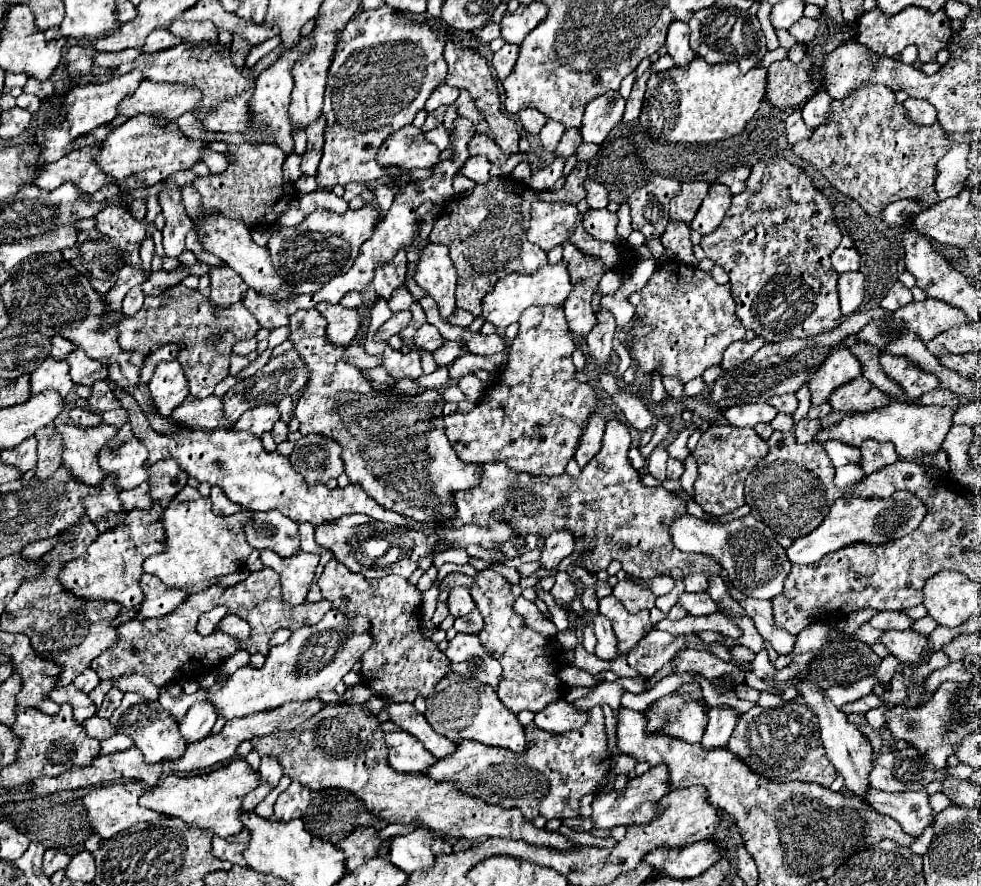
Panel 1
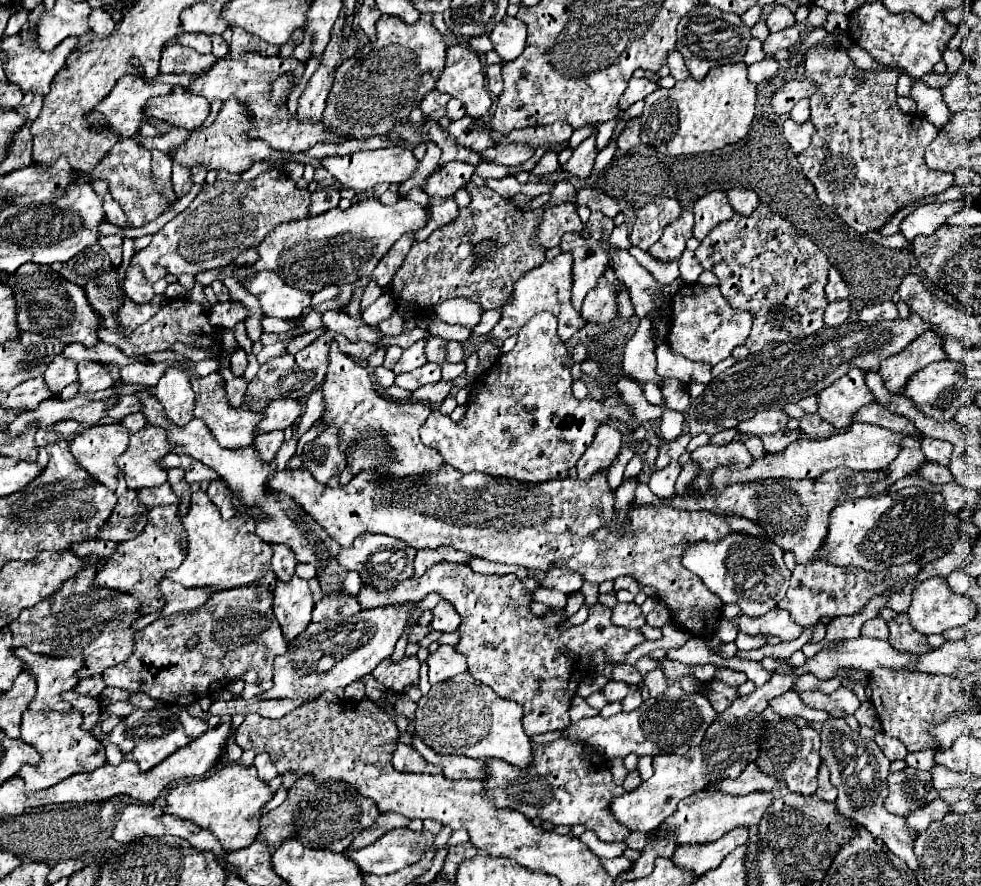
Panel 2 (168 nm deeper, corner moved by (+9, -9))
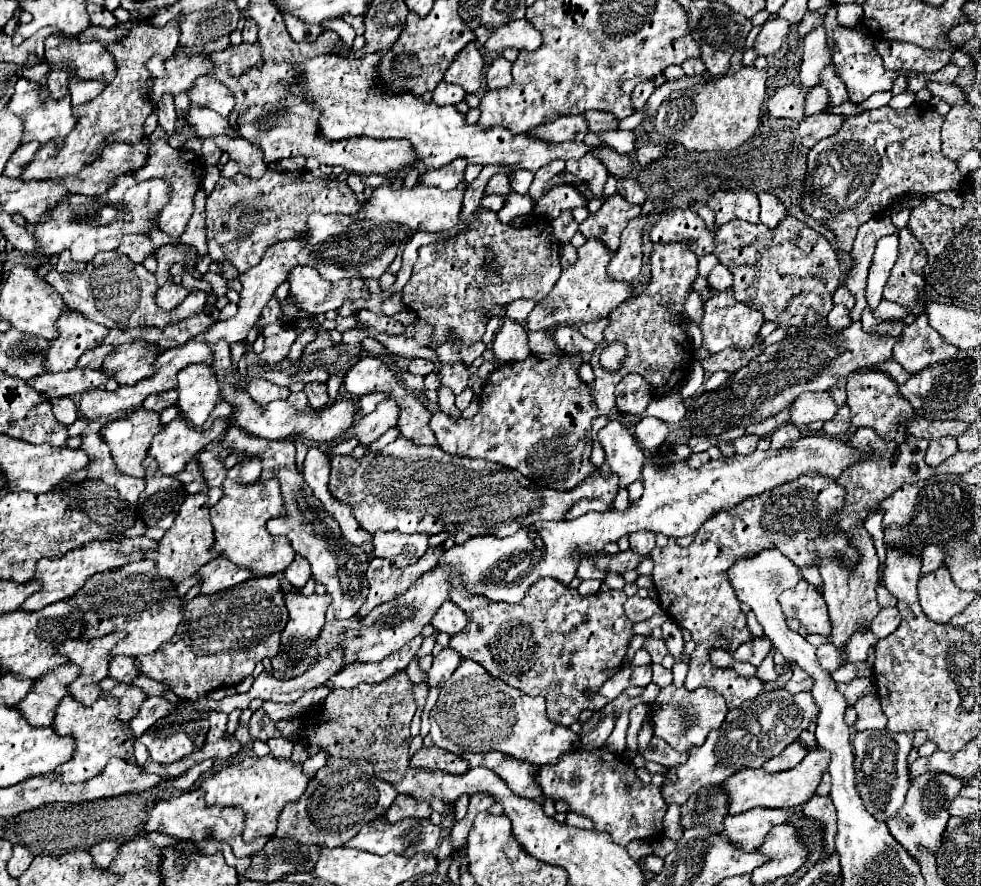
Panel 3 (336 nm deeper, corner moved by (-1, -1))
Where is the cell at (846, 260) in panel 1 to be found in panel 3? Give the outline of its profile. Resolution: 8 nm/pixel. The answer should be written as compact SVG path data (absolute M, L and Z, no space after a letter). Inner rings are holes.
M839 286L839 288L835 290L835 294L833 294L833 302L835 302L835 304L845 304L847 310L853 310L853 306L855 306L855 296L853 296L851 292L847 292L847 288Z

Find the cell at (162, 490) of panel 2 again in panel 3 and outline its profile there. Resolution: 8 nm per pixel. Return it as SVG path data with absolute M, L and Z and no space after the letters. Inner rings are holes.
M193 458L177 478L187 486L187 492L189 492L189 494L207 492L207 484L205 484L205 478L203 478L201 468L199 468L199 464L197 464L197 458Z

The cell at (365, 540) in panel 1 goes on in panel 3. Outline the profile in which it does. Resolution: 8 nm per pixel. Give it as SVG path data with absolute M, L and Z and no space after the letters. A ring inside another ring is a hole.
M375 532L373 558L387 558L395 566L415 564L429 546L429 534L401 534L401 532Z

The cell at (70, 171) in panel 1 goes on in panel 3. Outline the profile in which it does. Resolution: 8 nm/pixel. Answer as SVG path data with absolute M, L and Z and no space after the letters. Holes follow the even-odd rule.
M157 140L149 144L151 150L151 158L147 160L147 166L143 166L143 170L137 170L135 178L137 180L153 180L153 178L161 178L165 182L171 182L171 202L169 206L163 208L163 214L159 218L159 222L163 224L163 232L169 236L181 236L191 214L193 214L193 200L197 190L201 188L201 180L203 180L203 172L205 172L205 164L189 150L175 150L171 148L165 140Z

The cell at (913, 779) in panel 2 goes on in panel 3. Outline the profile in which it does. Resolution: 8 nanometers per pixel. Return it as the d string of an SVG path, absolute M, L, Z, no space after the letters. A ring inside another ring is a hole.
M925 774L911 782L911 788L907 792L905 806L899 810L899 814L886 821L891 836L915 858L917 850L925 846L931 854L937 854L941 846L941 836L949 820L949 804L957 798L963 782L957 778L951 778L947 774Z

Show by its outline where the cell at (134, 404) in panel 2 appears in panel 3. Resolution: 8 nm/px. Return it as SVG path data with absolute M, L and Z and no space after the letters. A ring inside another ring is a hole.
M169 390L167 394L152 394L148 396L142 404L142 407L154 412L163 412L169 406L177 404L177 390Z

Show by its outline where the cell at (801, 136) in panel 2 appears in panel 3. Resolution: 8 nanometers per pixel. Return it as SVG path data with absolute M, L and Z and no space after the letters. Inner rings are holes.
M813 114L813 116L805 116L799 124L799 134L801 134L801 144L805 148L813 148L819 140L829 138L835 134L835 130L839 130L843 126L845 118L843 116L835 116L835 114Z

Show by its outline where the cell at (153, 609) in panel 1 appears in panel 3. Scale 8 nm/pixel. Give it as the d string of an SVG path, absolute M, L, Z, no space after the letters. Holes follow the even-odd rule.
M215 558L209 562L209 566L203 566L203 570L199 570L201 576L201 594L213 594L225 588L231 588L235 584L241 584L245 580L255 578L255 574L247 568L235 566L233 562L229 562L227 558Z

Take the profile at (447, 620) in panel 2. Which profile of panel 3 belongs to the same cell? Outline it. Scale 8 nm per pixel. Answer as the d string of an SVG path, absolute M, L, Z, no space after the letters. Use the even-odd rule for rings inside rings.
M445 602L439 608L439 612L433 616L431 624L437 632L445 632L449 636L455 636L457 632L461 632L465 628L467 618L465 618L463 610L459 610L459 606L455 606L453 602Z

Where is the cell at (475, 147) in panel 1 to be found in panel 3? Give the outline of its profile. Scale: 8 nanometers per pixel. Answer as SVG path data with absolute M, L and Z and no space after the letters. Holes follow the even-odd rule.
M583 114L563 116L557 118L555 122L531 130L531 134L539 134L539 138L547 138L547 142L565 142L565 140L581 142L587 132L589 132L589 124Z

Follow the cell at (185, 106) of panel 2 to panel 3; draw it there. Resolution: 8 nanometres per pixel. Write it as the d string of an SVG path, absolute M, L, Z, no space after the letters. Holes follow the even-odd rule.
M203 76L195 82L195 86L189 90L189 98L199 106L215 110L223 118L227 118L235 108L233 92L225 84L209 76Z

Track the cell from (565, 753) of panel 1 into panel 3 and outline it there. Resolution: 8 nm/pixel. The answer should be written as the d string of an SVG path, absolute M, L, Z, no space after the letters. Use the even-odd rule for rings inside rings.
M605 748L589 752L575 750L575 754L559 758L555 766L541 766L539 786L543 786L545 798L563 798L571 812L593 820L595 830L609 832L621 846L627 846L633 840L659 840L663 834L667 804L659 794L659 786L641 786L641 780L635 776L635 766L621 756L607 752ZM575 776L579 776L579 780L575 780ZM629 784L633 790L627 790Z

